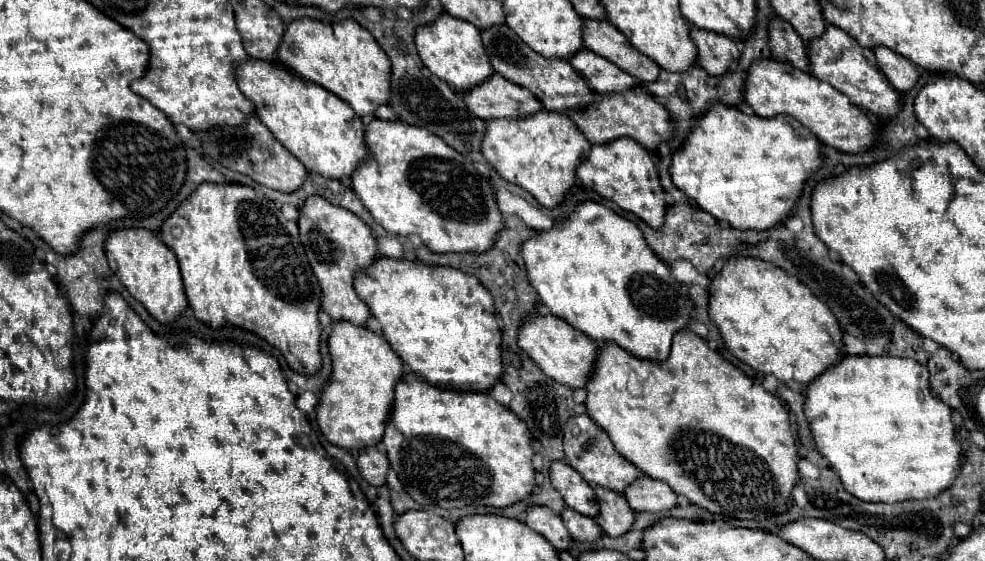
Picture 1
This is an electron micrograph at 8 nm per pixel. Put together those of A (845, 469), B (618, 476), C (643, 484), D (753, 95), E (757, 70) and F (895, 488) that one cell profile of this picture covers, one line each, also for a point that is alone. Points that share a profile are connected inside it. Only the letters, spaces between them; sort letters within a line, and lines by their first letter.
A F
B
C
D E

